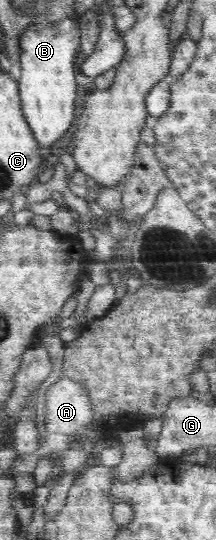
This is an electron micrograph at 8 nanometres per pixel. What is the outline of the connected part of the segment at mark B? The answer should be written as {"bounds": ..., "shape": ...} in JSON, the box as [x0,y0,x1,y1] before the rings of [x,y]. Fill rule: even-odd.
{"bounds":[19,17,81,147],"shape":[[[66,17],[54,25],[44,25],[39,31],[34,31],[30,25],[20,35],[19,63],[22,75],[19,79],[19,98],[21,108],[31,129],[33,139],[42,145],[50,147],[58,139],[64,137],[68,127],[76,117],[76,97],[78,89],[74,75],[74,58],[81,50],[81,33],[79,22]]]}

